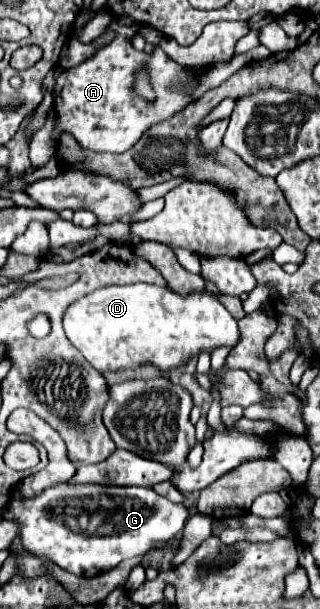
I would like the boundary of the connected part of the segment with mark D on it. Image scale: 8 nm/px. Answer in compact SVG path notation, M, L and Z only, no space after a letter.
M156 284L102 286L72 302L62 316L68 340L96 370L120 370L140 364L154 364L158 370L172 370L190 356L218 346L236 346L240 330L214 292L194 290L186 296Z

